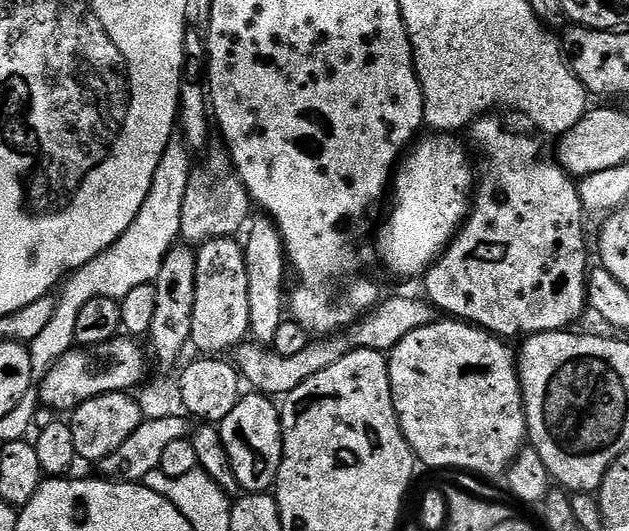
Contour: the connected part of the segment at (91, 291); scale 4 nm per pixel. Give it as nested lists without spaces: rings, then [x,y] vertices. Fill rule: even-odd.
[[[183,140],[169,141],[166,151],[162,151],[162,159],[158,159],[154,183],[150,183],[150,191],[146,191],[146,203],[142,203],[138,215],[134,215],[134,223],[126,227],[124,234],[105,253],[99,253],[97,257],[90,259],[90,263],[75,270],[63,282],[56,310],[54,315],[50,315],[50,323],[46,323],[44,330],[38,334],[38,339],[30,342],[33,374],[47,373],[53,363],[77,344],[75,328],[79,312],[86,303],[99,297],[121,299],[129,295],[134,287],[155,282],[158,271],[162,271],[166,255],[180,237],[182,203],[188,194],[187,184],[190,183],[194,168],[191,156],[193,154]]]

